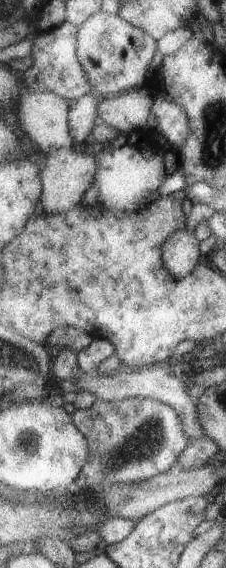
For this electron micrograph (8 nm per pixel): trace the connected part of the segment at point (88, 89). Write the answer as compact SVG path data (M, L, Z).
M67 20L47 33L37 32L31 55L34 59L32 66L23 72L24 87L34 91L51 91L69 101L81 100L92 94L93 87L77 57L79 29Z

